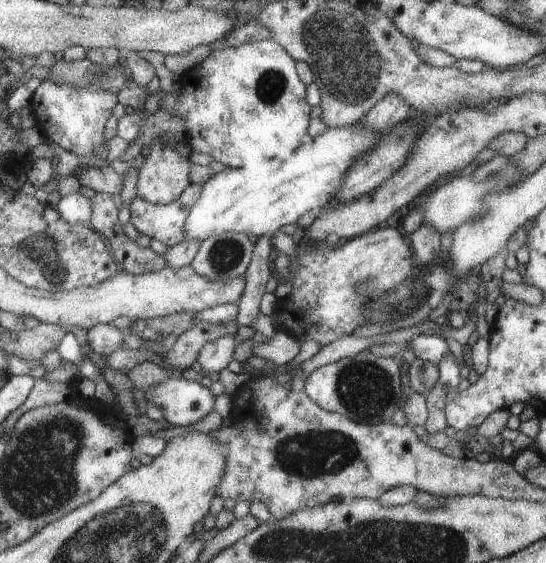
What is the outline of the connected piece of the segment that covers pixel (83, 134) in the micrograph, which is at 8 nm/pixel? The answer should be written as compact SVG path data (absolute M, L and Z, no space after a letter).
M50 80L40 81L36 90L31 93L32 97L36 97L36 101L32 99L32 107L34 111L40 111L40 131L50 139L50 143L62 147L74 153L74 155L94 155L94 148L100 144L106 146L104 141L104 123L106 119L112 115L112 108L117 104L117 93L100 89L94 84L88 84L82 87L72 87L71 85Z

